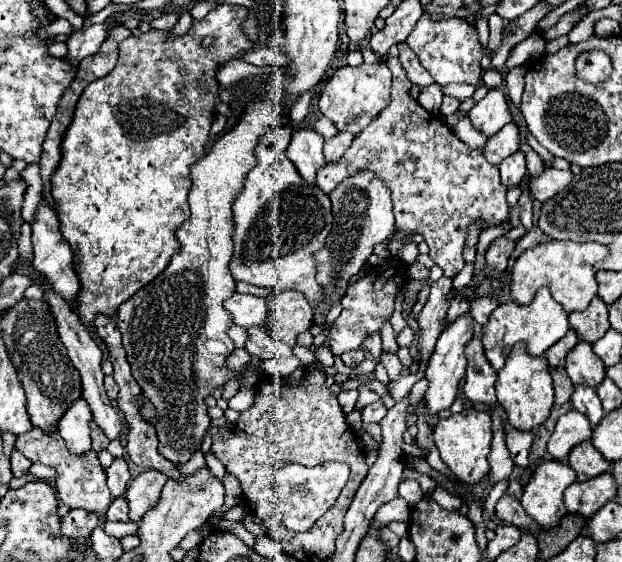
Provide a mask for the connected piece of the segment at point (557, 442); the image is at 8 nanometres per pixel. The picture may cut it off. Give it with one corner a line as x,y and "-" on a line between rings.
573,409
573,411
559,417
555,431
549,437
547,451
551,453
553,459
563,461
563,459
569,457
569,453
575,445
591,439
591,433
593,433
593,429
587,423
587,417

